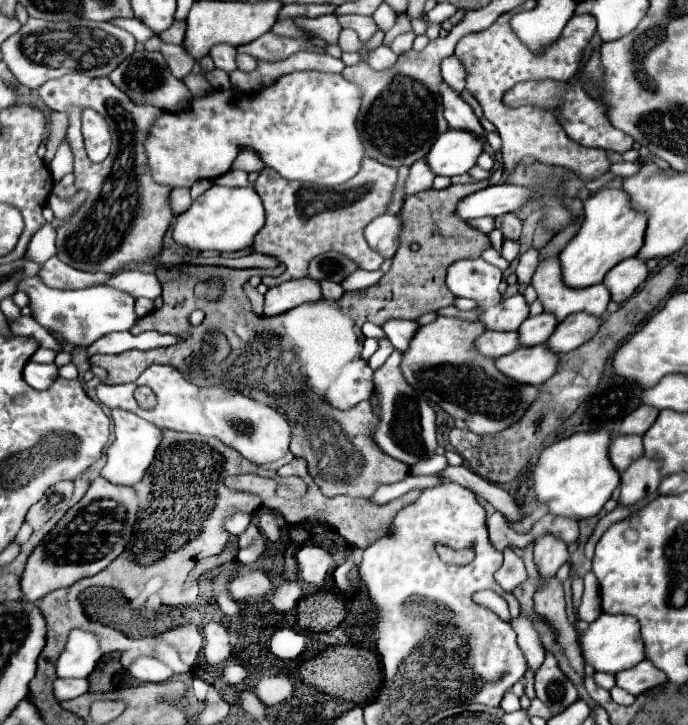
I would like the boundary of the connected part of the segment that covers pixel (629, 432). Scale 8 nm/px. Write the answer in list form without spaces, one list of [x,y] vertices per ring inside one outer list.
[[[638,406],[630,414],[626,414],[626,418],[620,424],[618,434],[620,436],[634,436],[634,434],[642,436],[654,424],[656,416],[658,416],[658,410],[652,410],[652,408],[646,408],[646,406]]]

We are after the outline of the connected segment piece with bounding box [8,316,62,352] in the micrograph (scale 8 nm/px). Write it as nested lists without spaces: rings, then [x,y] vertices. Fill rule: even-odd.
[[[18,316],[16,320],[8,320],[8,326],[16,336],[34,336],[40,342],[40,346],[52,348],[56,352],[62,350],[60,342],[56,342],[56,338],[48,334],[48,330],[44,330],[32,316]]]

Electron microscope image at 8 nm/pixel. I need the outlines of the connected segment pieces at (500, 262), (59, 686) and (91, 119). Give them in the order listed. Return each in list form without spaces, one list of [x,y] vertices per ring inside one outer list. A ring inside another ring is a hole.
[[[492,247],[486,249],[481,257],[488,263],[500,268],[502,271],[506,270],[509,266],[509,262],[501,256],[500,252],[494,250]]]
[[[76,678],[54,680],[54,698],[58,702],[78,698],[80,694],[86,694],[86,692],[88,692],[88,680],[76,680]]]
[[[94,110],[82,112],[82,134],[88,158],[92,162],[102,162],[110,152],[110,132],[104,118]]]

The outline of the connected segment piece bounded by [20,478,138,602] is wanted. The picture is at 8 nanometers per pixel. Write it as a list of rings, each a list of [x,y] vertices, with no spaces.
[[[96,478],[90,488],[86,490],[84,498],[74,504],[60,520],[58,524],[46,534],[46,538],[30,552],[28,562],[24,566],[22,578],[20,578],[20,592],[22,600],[26,602],[38,602],[42,596],[46,596],[52,590],[72,586],[74,582],[94,576],[102,572],[114,558],[118,558],[132,534],[132,522],[136,520],[136,492],[126,486],[112,486],[110,482],[104,482],[104,478]]]

